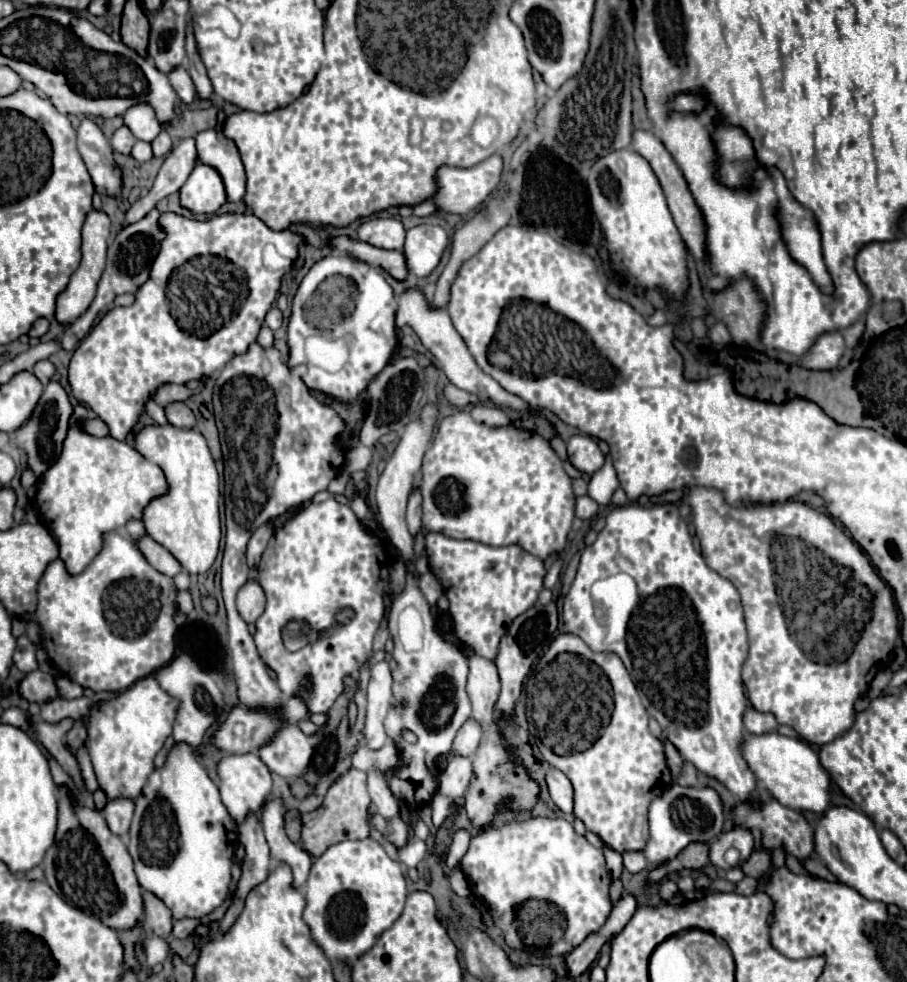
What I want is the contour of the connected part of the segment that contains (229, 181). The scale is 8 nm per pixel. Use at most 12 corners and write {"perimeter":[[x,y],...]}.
{"perimeter":[[222,130],[196,136],[198,160],[214,166],[228,200],[246,192],[238,146]]}

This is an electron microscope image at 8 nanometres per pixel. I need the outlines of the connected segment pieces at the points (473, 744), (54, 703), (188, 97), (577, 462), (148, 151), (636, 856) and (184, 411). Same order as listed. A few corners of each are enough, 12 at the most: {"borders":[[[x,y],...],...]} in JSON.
{"borders":[[[472,718],[458,730],[452,754],[472,756],[482,728]],[[86,696],[42,704],[40,718],[56,724],[84,718],[92,708]],[[184,66],[168,72],[176,94],[190,104],[196,98],[192,78]],[[592,436],[568,440],[568,458],[576,470],[594,474],[604,454]],[[138,140],[132,148],[132,156],[138,162],[152,158],[152,146]],[[624,852],[624,866],[632,874],[648,868],[642,852]],[[184,402],[164,408],[168,422],[180,428],[196,424],[192,410]]]}

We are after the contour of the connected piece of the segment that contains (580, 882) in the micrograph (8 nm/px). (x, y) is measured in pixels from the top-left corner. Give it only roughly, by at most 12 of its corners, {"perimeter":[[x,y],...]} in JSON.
{"perimeter":[[562,818],[484,828],[460,866],[511,949],[516,912],[566,916],[552,956],[612,910],[602,850]]}

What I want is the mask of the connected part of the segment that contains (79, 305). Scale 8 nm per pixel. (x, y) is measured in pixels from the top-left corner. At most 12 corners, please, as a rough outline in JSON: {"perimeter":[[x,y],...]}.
{"perimeter":[[90,210],[81,261],[56,300],[56,320],[72,324],[96,296],[110,218]]}

